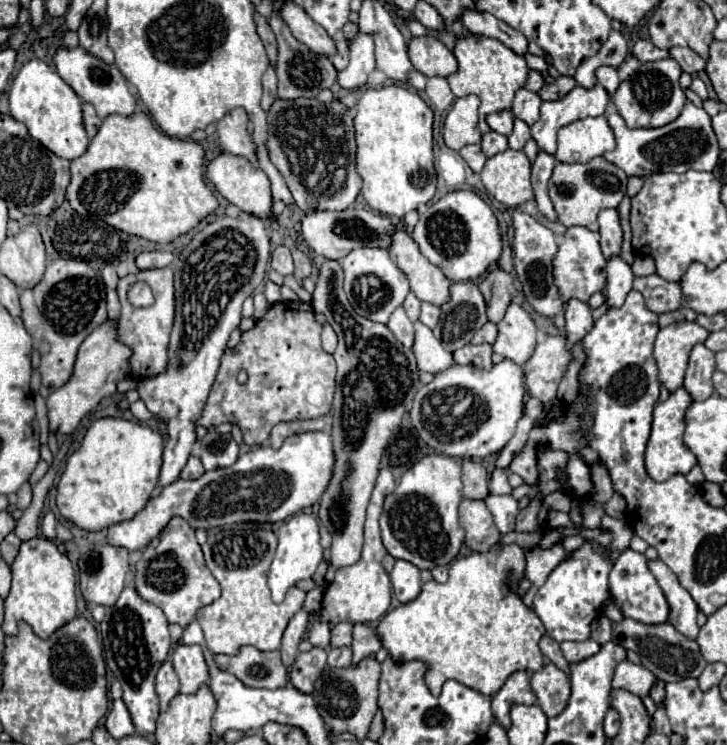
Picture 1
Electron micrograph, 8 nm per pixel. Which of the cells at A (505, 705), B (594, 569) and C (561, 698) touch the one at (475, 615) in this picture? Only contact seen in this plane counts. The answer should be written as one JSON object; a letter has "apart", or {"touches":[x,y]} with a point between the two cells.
{"A":{"touches":[509,676]},"B":{"touches":[539,620]},"C":{"touches":[539,669]}}

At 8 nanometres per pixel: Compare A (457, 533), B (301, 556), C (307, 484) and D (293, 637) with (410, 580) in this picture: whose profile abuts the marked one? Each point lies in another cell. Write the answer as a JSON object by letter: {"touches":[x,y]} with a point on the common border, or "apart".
{"A":{"touches":[410,562]},"B":"apart","C":"apart","D":"apart"}

